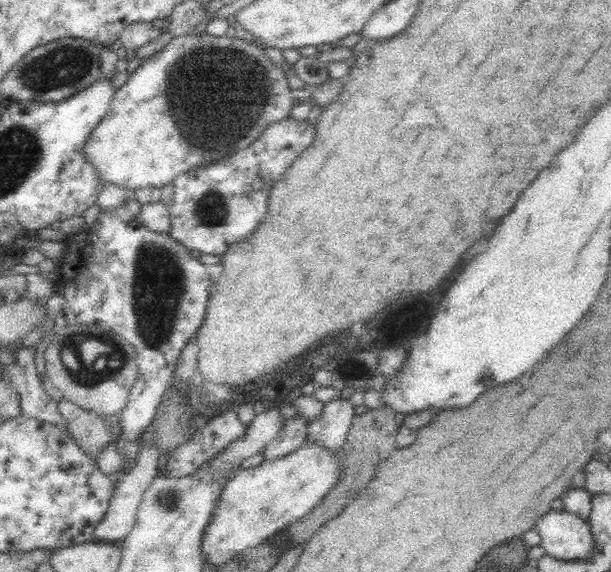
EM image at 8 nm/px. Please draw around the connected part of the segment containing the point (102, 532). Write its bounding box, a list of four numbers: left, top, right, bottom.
[92,441,162,544]

